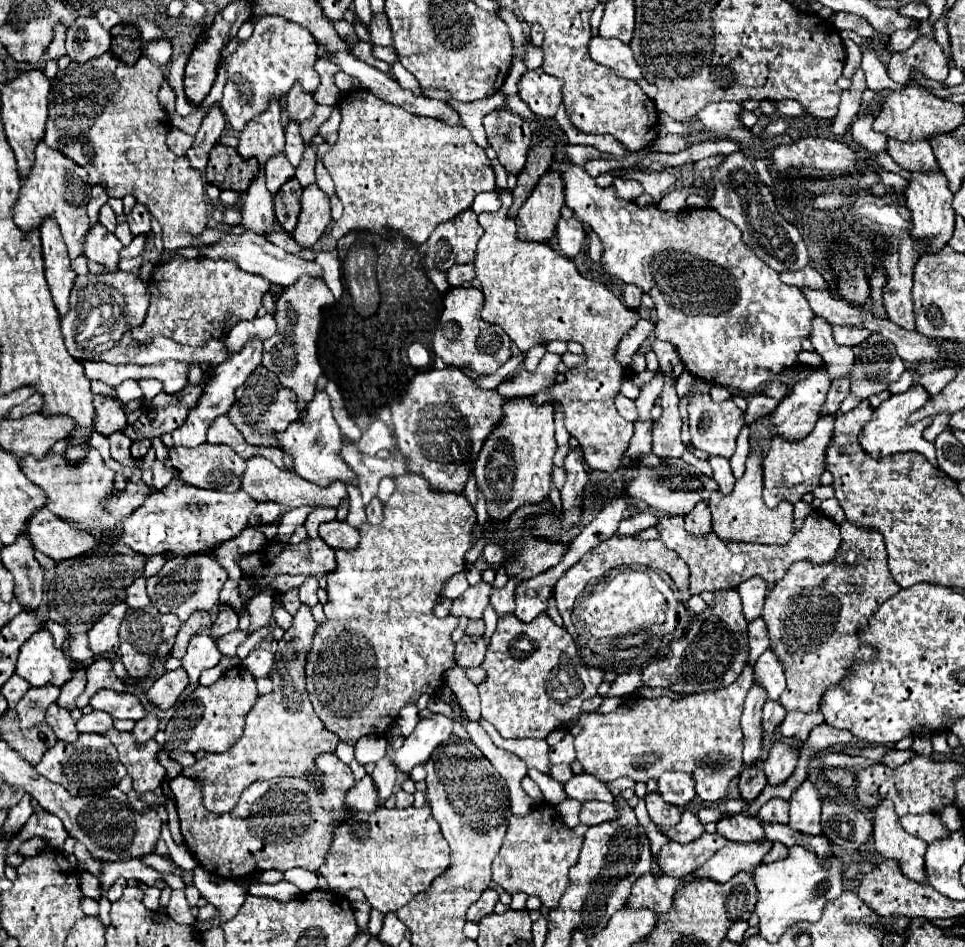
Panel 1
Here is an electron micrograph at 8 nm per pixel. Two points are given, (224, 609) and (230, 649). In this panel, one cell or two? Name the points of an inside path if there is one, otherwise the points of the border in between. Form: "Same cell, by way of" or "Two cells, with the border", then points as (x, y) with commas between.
Two cells, with the border (216, 639), (218, 639), (218, 637), (227, 635), (228, 633), (234, 632), (237, 629)

